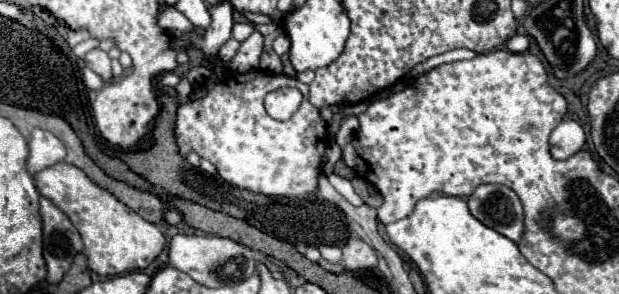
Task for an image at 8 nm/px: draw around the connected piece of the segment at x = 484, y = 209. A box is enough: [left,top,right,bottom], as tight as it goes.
[468,184,522,242]

